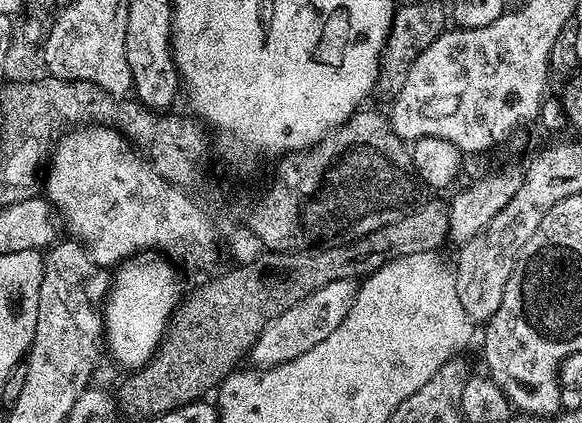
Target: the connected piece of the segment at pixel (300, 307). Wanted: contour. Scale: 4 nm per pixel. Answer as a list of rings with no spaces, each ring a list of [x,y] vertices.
[[[350,280],[329,282],[321,286],[321,290],[309,294],[309,298],[297,302],[297,306],[289,306],[285,314],[270,320],[265,330],[261,330],[249,353],[249,360],[255,363],[252,365],[263,370],[275,368],[279,364],[297,359],[305,354],[305,350],[313,350],[317,342],[325,342],[325,338],[329,338],[329,334],[333,334],[333,330],[341,326],[345,314],[349,314],[349,306],[353,306],[356,291],[356,285]]]

